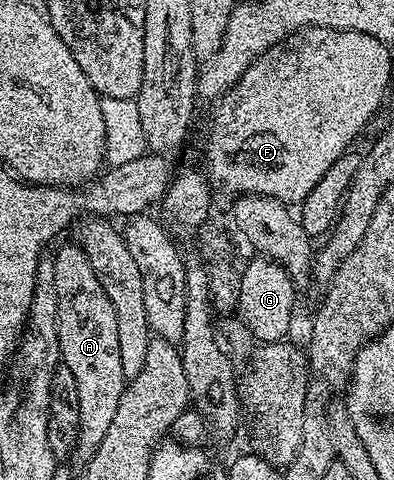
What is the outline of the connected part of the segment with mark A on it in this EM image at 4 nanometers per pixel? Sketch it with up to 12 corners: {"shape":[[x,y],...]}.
{"shape":[[77,243],[52,259],[76,456],[96,454],[128,383],[116,310]]}

